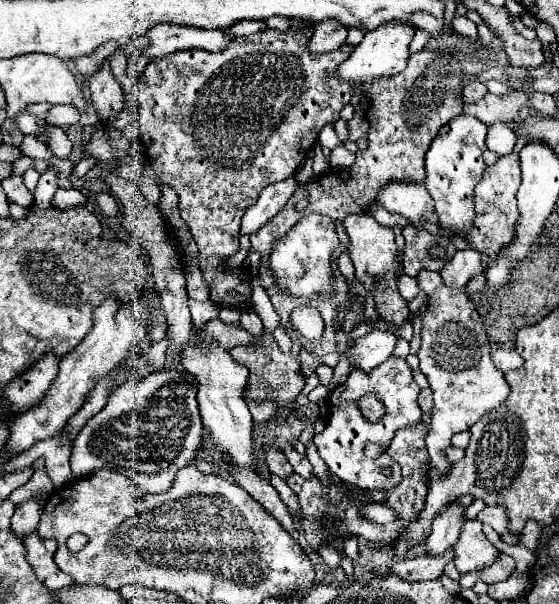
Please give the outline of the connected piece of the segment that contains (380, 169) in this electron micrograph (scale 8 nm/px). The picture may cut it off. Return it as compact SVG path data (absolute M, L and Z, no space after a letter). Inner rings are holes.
M428 49L414 53L408 61L408 67L400 75L388 79L376 79L376 83L364 83L362 91L368 99L372 99L370 109L366 113L366 119L370 123L370 131L368 131L370 145L366 151L358 151L356 163L350 169L336 175L338 177L336 197L332 195L330 199L336 199L338 229L344 231L342 221L346 219L346 215L366 213L386 183L424 183L424 155L432 139L438 135L438 131L448 121L452 121L462 113L462 93L460 93L462 87L464 87L464 77L462 77L458 57L442 51L428 51Z

